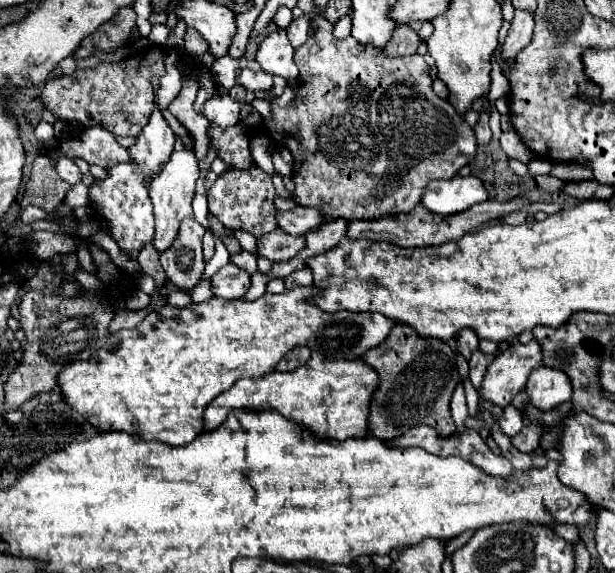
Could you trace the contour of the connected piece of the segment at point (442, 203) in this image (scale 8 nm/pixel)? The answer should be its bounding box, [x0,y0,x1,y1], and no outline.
[421,177,487,215]

